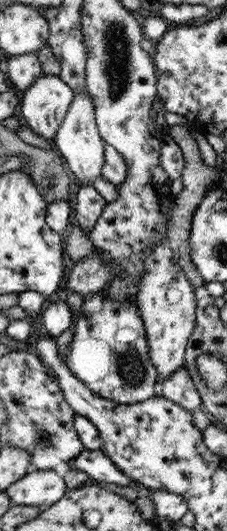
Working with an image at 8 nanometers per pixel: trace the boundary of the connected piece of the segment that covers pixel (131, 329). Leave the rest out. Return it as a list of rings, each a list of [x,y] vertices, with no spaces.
[[[105,287],[85,297],[82,310],[76,316],[65,362],[95,394],[118,403],[133,404],[159,394],[158,370],[150,360],[149,351],[137,301],[111,299]]]

